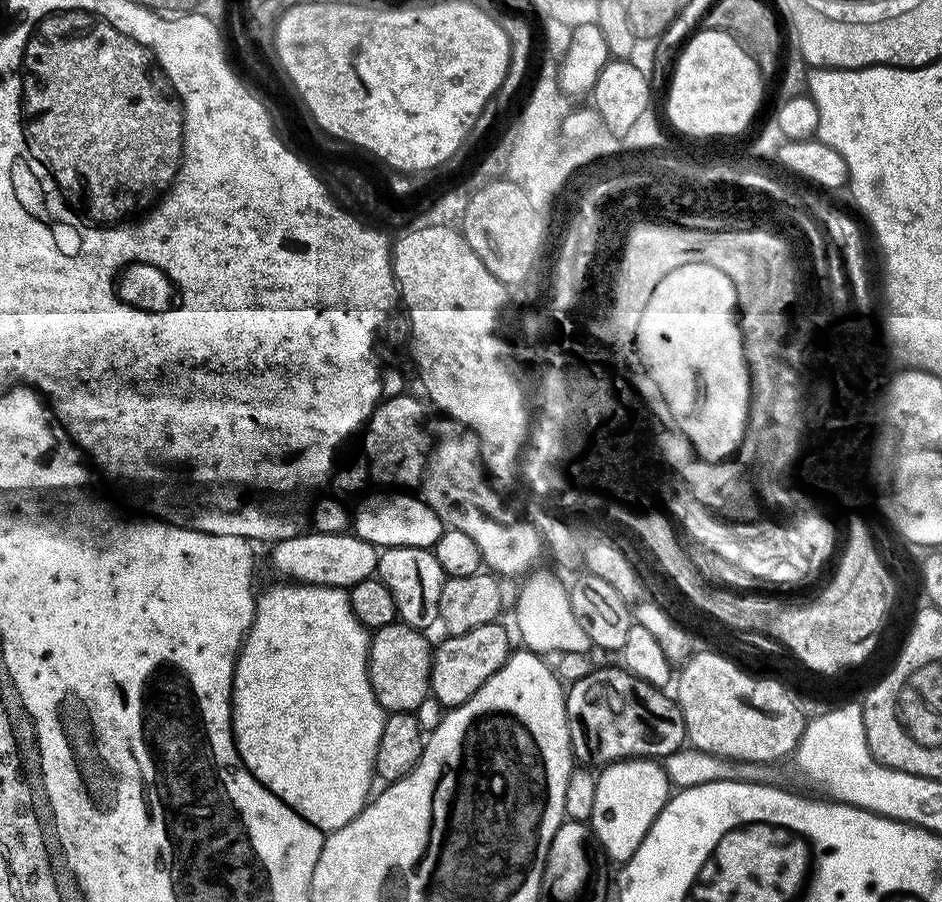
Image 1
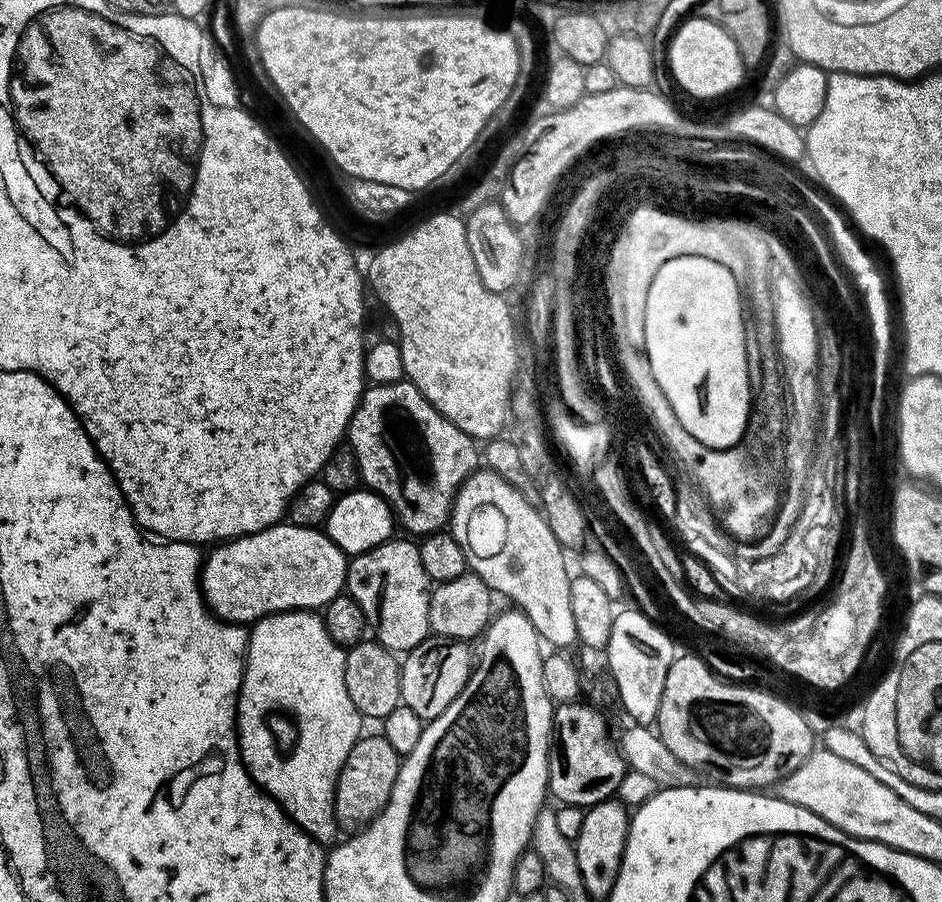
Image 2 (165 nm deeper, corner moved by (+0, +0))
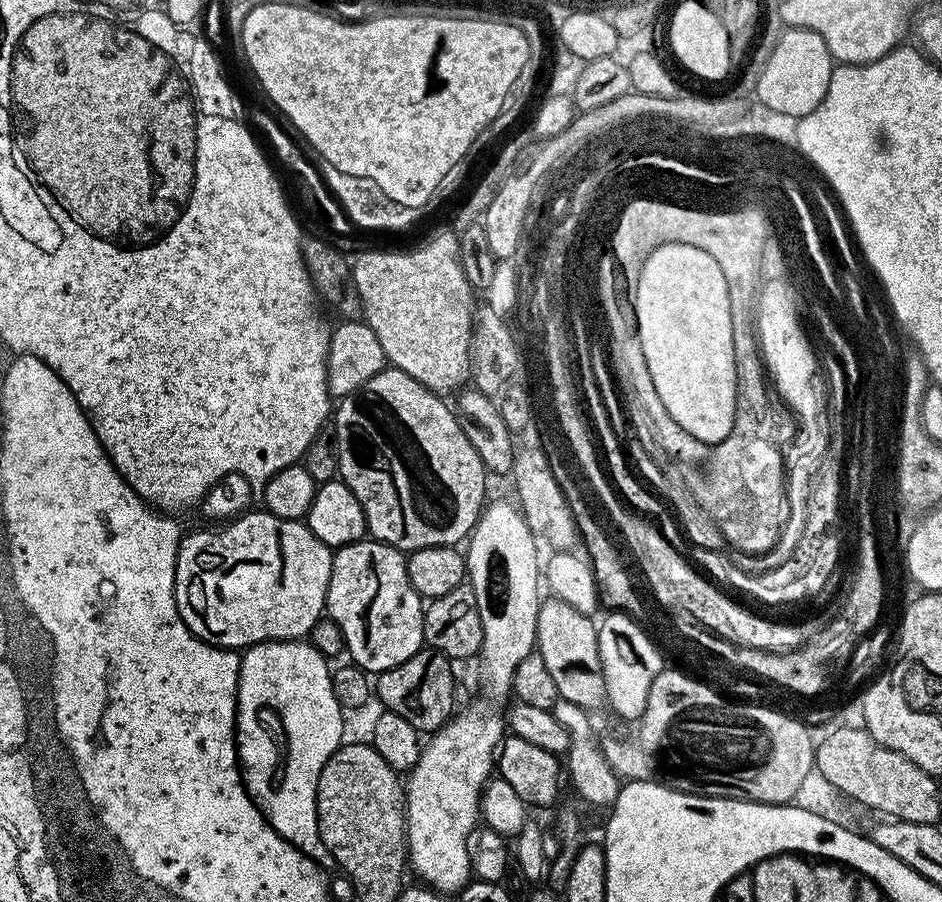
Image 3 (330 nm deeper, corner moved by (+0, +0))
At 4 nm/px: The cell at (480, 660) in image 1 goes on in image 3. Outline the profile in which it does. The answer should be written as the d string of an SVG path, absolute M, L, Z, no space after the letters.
M421 650L415 652L406 662L402 662L397 668L392 668L389 672L379 673L374 680L374 692L384 703L383 707L394 714L402 714L410 726L414 726L422 734L435 733L436 729L443 728L453 715L454 707L452 703L456 700L456 680L452 677L453 661L441 652L431 650Z

